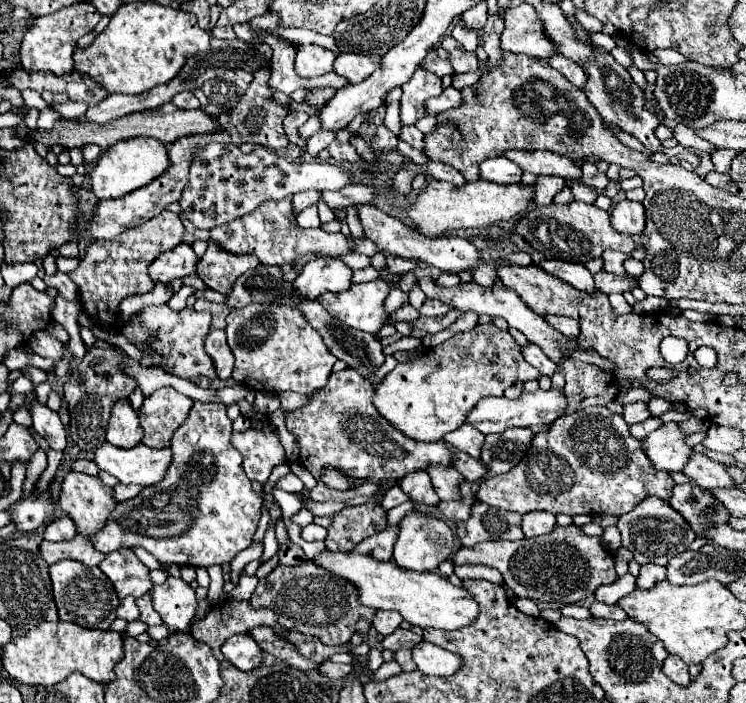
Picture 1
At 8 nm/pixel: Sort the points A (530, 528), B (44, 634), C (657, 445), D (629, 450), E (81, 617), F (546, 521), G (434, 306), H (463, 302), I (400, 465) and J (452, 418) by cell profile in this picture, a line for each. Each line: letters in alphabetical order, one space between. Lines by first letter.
A F
B
C
D
E
G
H
I
J

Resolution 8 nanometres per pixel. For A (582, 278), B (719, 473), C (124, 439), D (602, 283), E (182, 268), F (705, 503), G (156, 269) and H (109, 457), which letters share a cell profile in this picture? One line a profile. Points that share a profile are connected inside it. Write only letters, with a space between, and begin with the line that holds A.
A
B
C
D
E G
F
H

